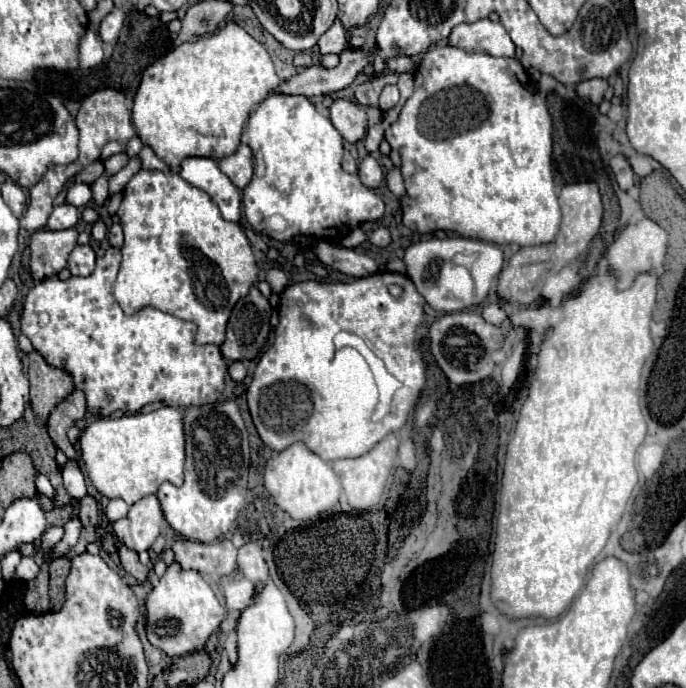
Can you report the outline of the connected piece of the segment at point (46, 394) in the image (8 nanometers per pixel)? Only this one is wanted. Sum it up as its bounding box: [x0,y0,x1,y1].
[24,351,72,425]

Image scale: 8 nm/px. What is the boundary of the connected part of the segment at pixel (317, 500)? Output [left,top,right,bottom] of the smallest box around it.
[264,441,342,524]

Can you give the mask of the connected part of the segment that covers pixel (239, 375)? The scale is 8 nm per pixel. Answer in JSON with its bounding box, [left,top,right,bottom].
[228,361,248,383]

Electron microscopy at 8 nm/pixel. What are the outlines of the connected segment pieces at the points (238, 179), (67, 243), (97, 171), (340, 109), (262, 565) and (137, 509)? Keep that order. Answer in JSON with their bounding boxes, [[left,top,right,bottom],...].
[[218,143,254,189],[30,227,78,281],[69,161,104,185],[330,99,366,143],[238,543,270,587],[112,495,164,553]]

